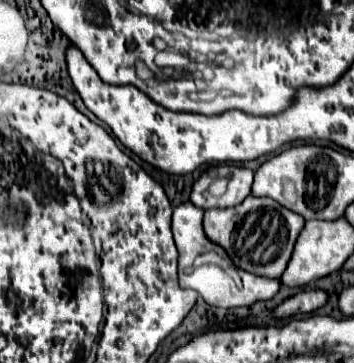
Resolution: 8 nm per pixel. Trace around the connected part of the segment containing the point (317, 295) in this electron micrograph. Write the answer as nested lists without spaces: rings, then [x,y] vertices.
[[[313,288],[313,290],[301,290],[297,294],[293,294],[291,298],[287,298],[285,302],[281,302],[277,308],[275,308],[275,316],[277,318],[287,318],[287,316],[293,316],[293,314],[309,314],[317,308],[321,308],[325,302],[327,302],[327,292],[325,290],[319,290],[319,288]]]

